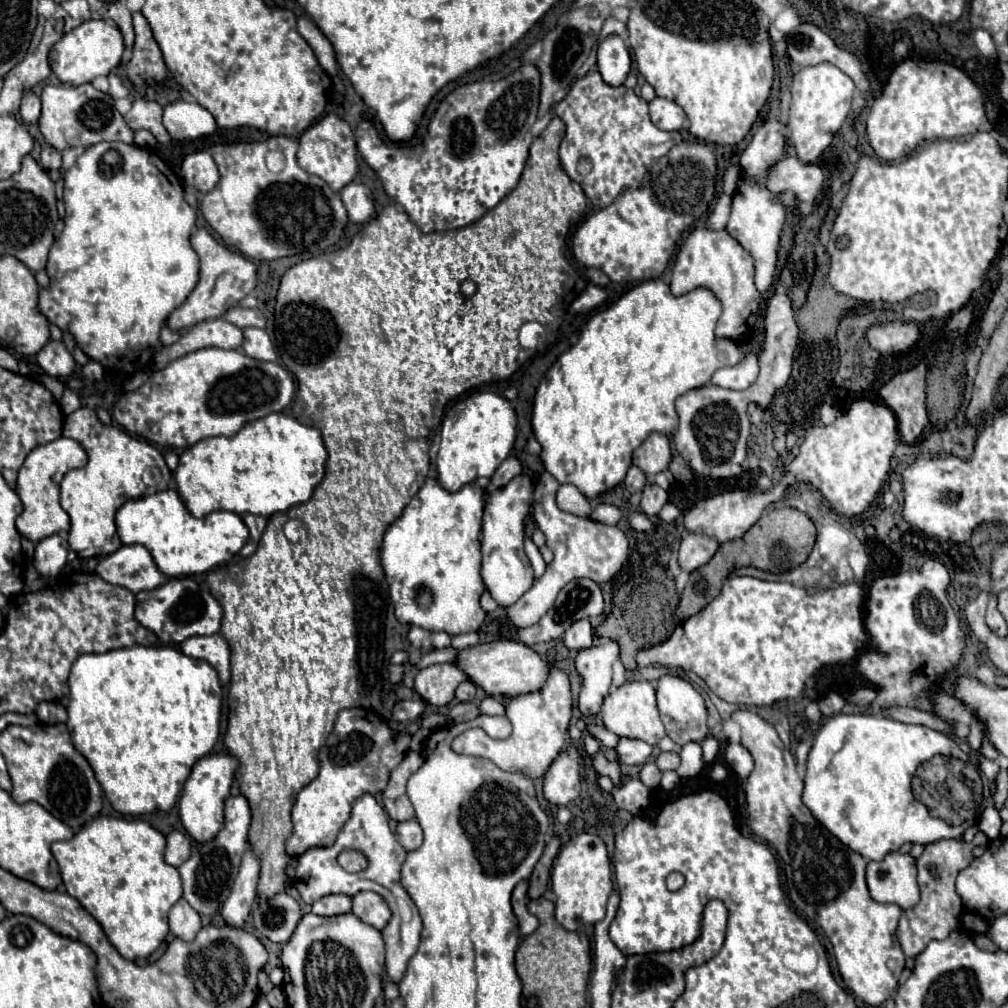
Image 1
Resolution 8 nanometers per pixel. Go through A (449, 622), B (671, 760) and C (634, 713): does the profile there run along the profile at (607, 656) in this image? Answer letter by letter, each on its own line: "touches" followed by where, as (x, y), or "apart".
A: apart
B: apart
C: touches (603, 700)

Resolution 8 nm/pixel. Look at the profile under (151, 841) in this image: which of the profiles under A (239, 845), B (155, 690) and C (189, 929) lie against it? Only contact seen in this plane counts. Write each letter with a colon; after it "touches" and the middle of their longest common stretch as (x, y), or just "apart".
A: touches (180, 881)
B: touches (126, 815)
C: touches (167, 917)

